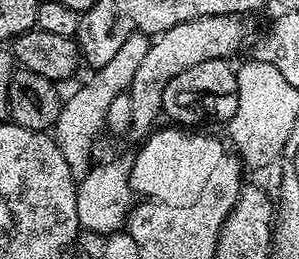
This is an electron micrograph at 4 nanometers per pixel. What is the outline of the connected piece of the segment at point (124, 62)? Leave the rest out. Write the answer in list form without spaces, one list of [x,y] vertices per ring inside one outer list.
[[[135,34],[128,37],[124,46],[116,50],[116,58],[108,62],[103,68],[93,73],[94,77],[83,88],[78,88],[69,97],[65,97],[62,109],[52,129],[54,141],[60,146],[60,154],[64,154],[64,162],[68,162],[68,170],[74,177],[83,177],[92,167],[94,143],[98,140],[102,128],[107,127],[108,106],[115,101],[116,96],[129,89],[140,62],[144,62],[144,54],[148,54],[151,37],[146,34]]]

